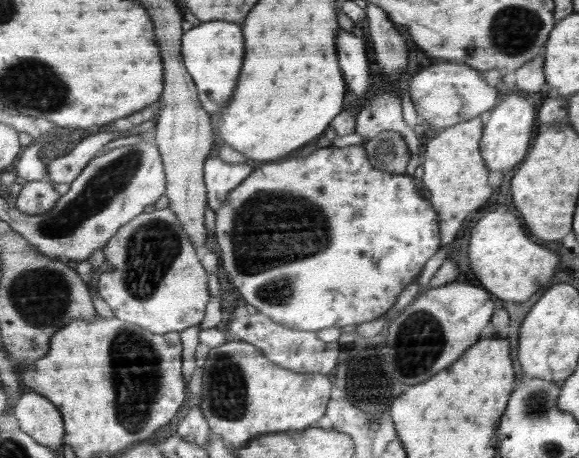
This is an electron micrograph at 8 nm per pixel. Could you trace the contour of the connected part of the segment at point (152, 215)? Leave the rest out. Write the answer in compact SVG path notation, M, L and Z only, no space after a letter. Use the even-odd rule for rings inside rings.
M170 208L139 214L122 226L108 244L102 248L110 267L98 277L98 291L112 309L113 316L122 321L141 326L154 334L182 332L200 325L204 320L204 308L208 308L208 274L196 258L190 237L178 222L177 214Z

